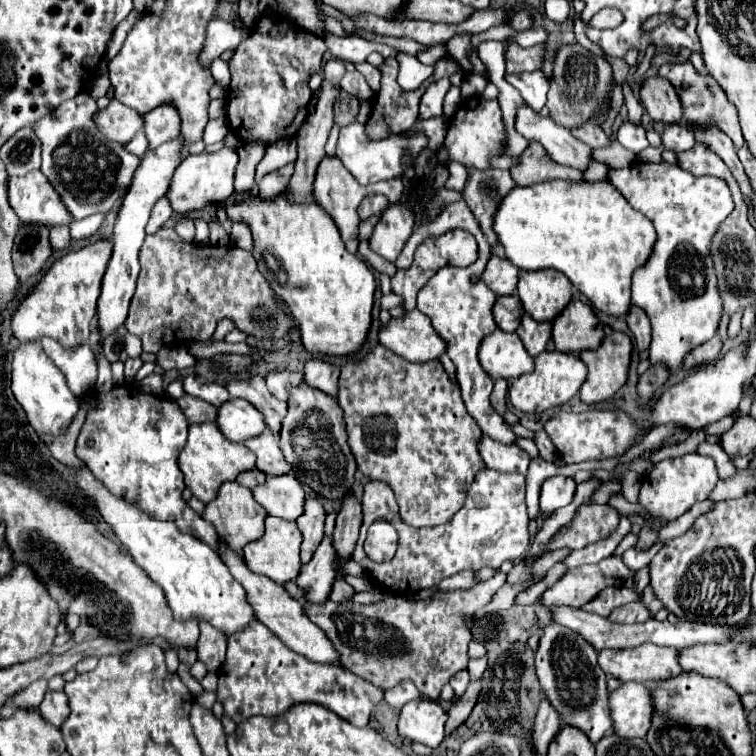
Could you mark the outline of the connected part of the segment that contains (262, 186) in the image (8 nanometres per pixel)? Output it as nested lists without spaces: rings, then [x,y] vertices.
[[[287,164],[271,174],[267,174],[261,182],[259,182],[259,194],[263,198],[277,198],[279,192],[285,190],[289,178],[291,178],[291,170],[293,170],[293,164]]]

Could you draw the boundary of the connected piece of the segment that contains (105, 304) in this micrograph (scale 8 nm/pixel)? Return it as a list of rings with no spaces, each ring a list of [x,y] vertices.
[[[175,140],[175,142],[167,142],[159,148],[147,150],[147,154],[143,156],[143,160],[139,164],[139,170],[135,170],[131,190],[127,192],[123,206],[121,206],[121,212],[119,212],[117,222],[115,222],[113,256],[109,260],[107,272],[103,276],[103,286],[101,286],[101,296],[99,296],[97,330],[101,334],[101,344],[105,342],[107,336],[115,334],[117,328],[123,326],[123,322],[127,318],[129,302],[131,302],[131,296],[135,292],[135,282],[137,282],[137,274],[139,274],[137,254],[139,254],[139,248],[141,248],[143,238],[145,238],[145,224],[149,220],[153,204],[167,192],[169,182],[173,178],[173,172],[181,160],[183,160],[183,144],[179,140]]]

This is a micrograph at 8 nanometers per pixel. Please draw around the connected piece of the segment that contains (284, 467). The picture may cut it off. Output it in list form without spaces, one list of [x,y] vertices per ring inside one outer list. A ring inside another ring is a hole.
[[[269,430],[247,440],[245,446],[257,456],[257,468],[261,472],[265,472],[267,476],[287,474],[291,470],[291,466],[283,458],[283,452],[279,448],[279,440]]]

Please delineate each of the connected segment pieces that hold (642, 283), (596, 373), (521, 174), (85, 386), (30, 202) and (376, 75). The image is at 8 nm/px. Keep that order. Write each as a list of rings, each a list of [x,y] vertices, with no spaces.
[[[637,162],[627,168],[611,170],[609,182],[627,198],[627,202],[653,220],[657,230],[657,242],[655,250],[651,254],[651,262],[643,266],[643,270],[635,272],[633,278],[633,304],[643,308],[645,314],[651,320],[653,326],[653,340],[649,346],[649,362],[651,366],[663,364],[669,372],[675,372],[681,368],[681,362],[685,356],[711,340],[715,336],[715,330],[719,326],[721,318],[721,298],[715,286],[715,272],[711,270],[711,258],[709,258],[709,240],[711,234],[715,234],[719,222],[723,222],[731,210],[733,210],[733,198],[729,192],[729,186],[725,180],[715,176],[693,176],[685,170],[681,170],[675,164],[657,162]]]
[[[607,332],[601,346],[595,350],[583,350],[579,352],[579,358],[585,362],[589,374],[587,380],[583,382],[579,390],[579,398],[585,404],[597,404],[607,398],[611,398],[627,380],[627,368],[629,368],[629,358],[631,358],[631,338],[623,332]]]
[[[531,142],[529,148],[519,156],[519,162],[511,166],[509,172],[517,186],[531,186],[535,182],[545,182],[555,178],[563,178],[563,180],[583,178],[579,170],[551,162],[551,156],[547,154],[547,150],[543,150],[539,142]]]
[[[43,338],[41,346],[55,366],[65,374],[67,386],[75,396],[83,398],[95,390],[97,364],[95,354],[87,344],[79,346],[79,350],[63,350],[57,342],[51,342],[51,338]]]
[[[39,170],[27,174],[27,178],[9,178],[9,202],[25,224],[53,228],[71,224],[73,220],[59,192]]]
[[[361,62],[361,64],[357,64],[355,68],[365,76],[367,84],[369,84],[371,90],[377,94],[377,92],[379,92],[379,82],[381,82],[381,72],[379,72],[375,66],[371,66],[369,62]]]

